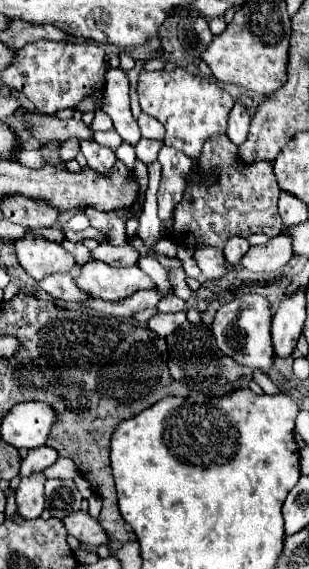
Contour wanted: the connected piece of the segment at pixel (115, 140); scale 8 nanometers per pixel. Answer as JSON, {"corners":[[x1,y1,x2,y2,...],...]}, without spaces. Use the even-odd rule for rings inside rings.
{"corners":[[115,129,106,132,95,132,93,139,98,144,112,149,112,151,115,151,115,148,117,148,123,142,122,138]]}

